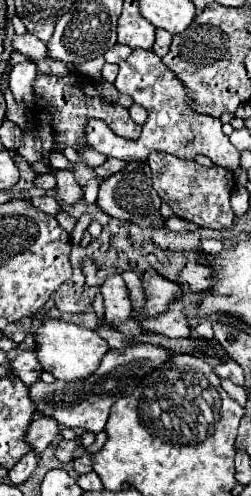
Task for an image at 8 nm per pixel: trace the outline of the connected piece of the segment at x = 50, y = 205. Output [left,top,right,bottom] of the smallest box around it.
[30,195,62,215]

